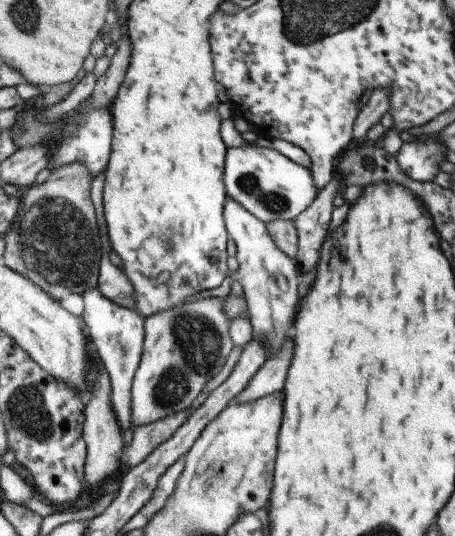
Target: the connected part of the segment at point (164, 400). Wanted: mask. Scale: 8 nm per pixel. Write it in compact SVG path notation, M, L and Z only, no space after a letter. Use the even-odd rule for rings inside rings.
M203 297L143 319L142 350L129 391L131 425L147 425L187 409L205 383L221 371L233 347L227 335L229 317L221 305L219 297Z

